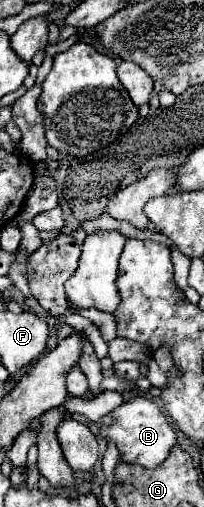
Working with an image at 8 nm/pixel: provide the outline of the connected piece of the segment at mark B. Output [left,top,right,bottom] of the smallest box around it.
[99,396,177,468]

